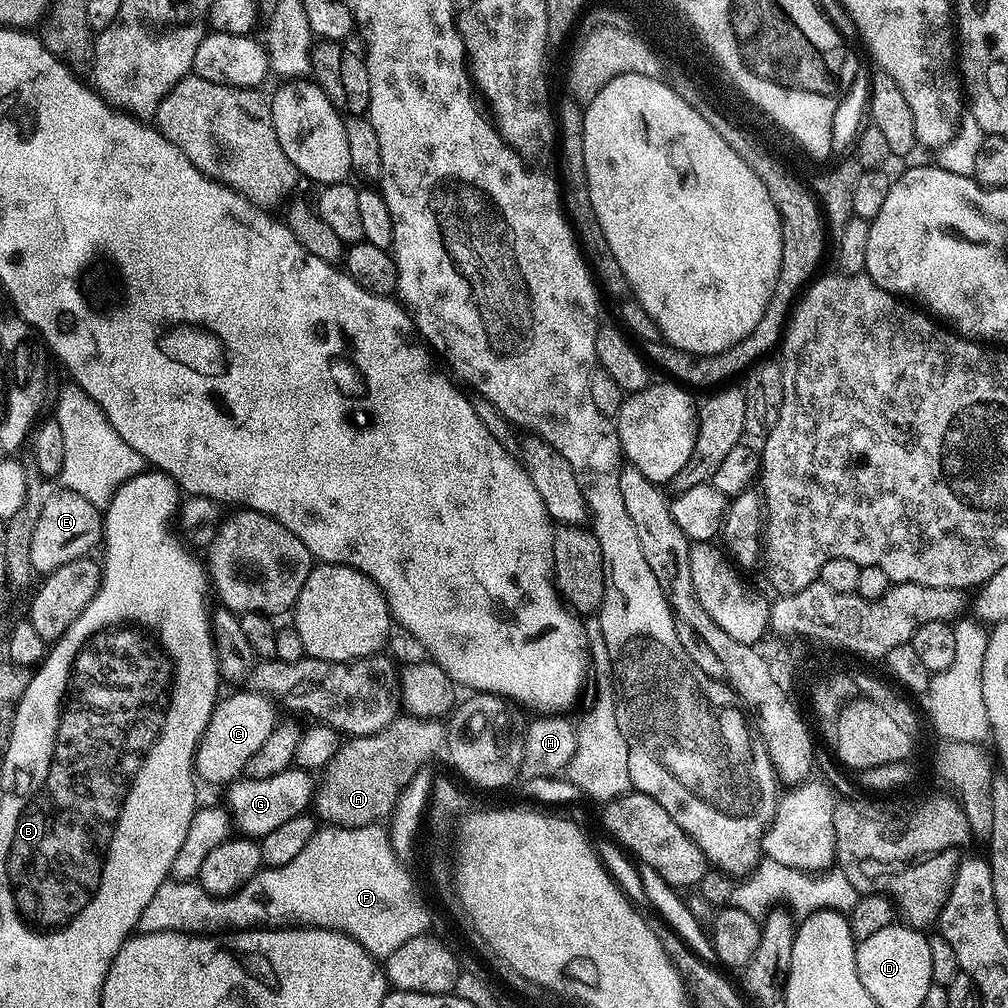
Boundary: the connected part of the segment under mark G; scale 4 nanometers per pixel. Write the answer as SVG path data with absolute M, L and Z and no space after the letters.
M289 766L282 774L274 774L274 778L258 778L250 780L237 778L227 785L227 811L233 825L241 828L243 835L248 838L259 838L270 834L282 822L290 822L290 818L303 816L309 811L314 800L313 773L303 768Z

